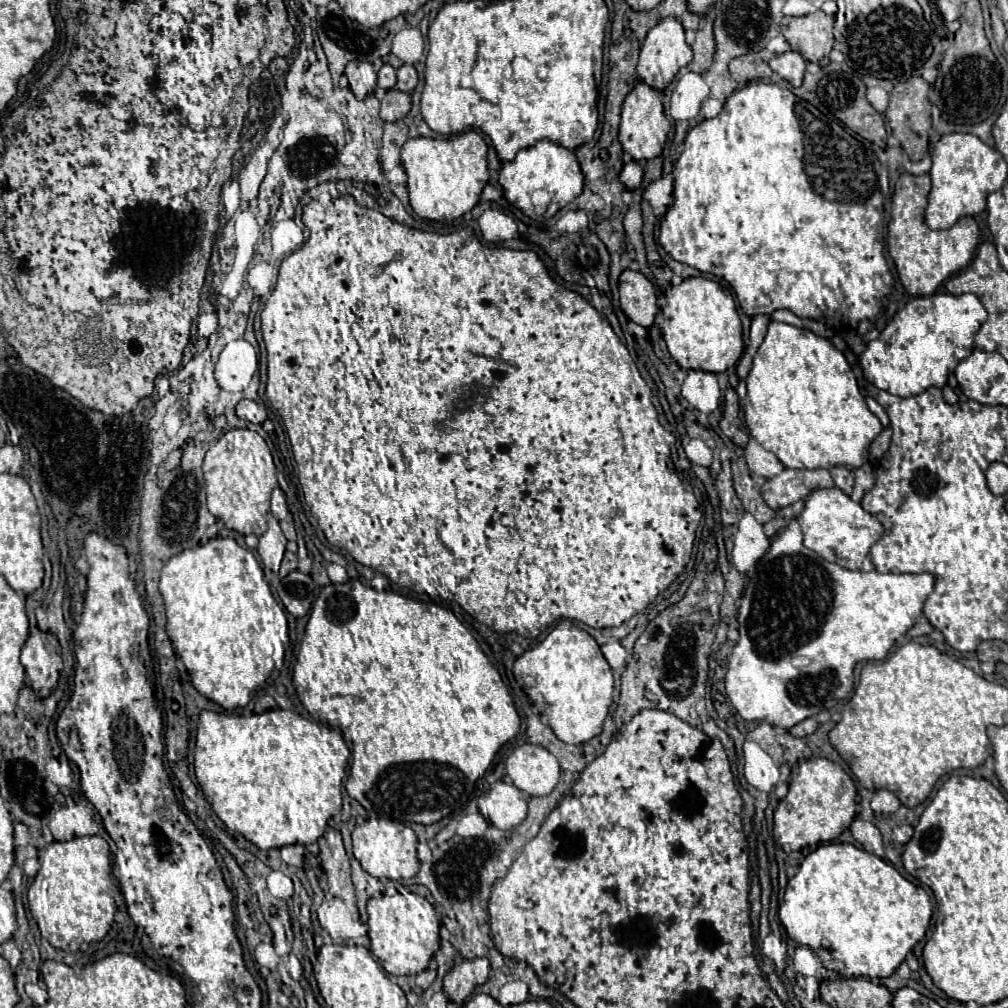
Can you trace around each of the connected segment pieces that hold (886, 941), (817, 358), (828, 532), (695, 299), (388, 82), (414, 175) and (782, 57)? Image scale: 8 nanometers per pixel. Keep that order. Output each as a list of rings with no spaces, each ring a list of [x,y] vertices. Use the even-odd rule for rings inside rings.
[[[823,844],[811,852],[799,872],[789,880],[783,906],[779,908],[781,924],[791,940],[809,946],[827,970],[843,978],[889,978],[913,946],[925,936],[931,922],[931,900],[921,886],[905,880],[889,862],[875,854],[855,848],[853,844]]]
[[[769,322],[769,332],[753,358],[747,376],[747,396],[742,401],[749,434],[765,450],[773,452],[787,468],[829,470],[831,466],[845,466],[857,470],[867,462],[869,444],[883,430],[879,418],[869,412],[843,352],[839,352],[829,340],[815,336],[809,328],[797,328],[785,322]]]
[[[839,488],[815,490],[807,500],[799,516],[799,526],[803,532],[803,544],[817,552],[827,562],[835,562],[847,570],[859,570],[869,548],[883,536],[881,522],[865,512],[861,504],[853,502]]]
[[[685,278],[679,286],[671,286],[663,308],[663,338],[673,360],[685,370],[719,374],[735,366],[743,354],[743,340],[733,296],[707,278]]]
[[[383,64],[383,68],[379,70],[379,78],[377,78],[377,84],[381,86],[381,88],[385,88],[385,90],[389,90],[389,88],[393,88],[395,86],[395,68],[391,66],[391,64]]]
[[[475,130],[451,138],[409,138],[401,150],[401,162],[409,176],[409,204],[421,218],[451,222],[469,212],[481,196],[489,180],[487,172],[487,144]]]
[[[783,52],[779,56],[775,56],[771,62],[769,62],[771,70],[777,72],[783,80],[787,80],[793,88],[799,88],[801,82],[803,82],[803,74],[805,74],[805,66],[807,62],[803,60],[803,56],[799,56],[799,52]]]

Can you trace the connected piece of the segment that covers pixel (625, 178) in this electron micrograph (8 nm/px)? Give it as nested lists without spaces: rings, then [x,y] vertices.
[[[631,160],[631,162],[627,162],[627,164],[623,166],[623,172],[621,172],[619,178],[621,178],[621,182],[623,182],[623,186],[625,186],[627,190],[635,190],[635,188],[639,188],[639,184],[641,184],[643,170],[641,170],[639,164],[635,164],[635,160]]]

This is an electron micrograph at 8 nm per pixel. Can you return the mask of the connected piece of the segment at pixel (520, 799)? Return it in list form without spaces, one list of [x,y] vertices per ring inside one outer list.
[[[499,780],[499,782],[491,784],[491,788],[489,788],[485,796],[479,798],[478,808],[482,815],[484,815],[485,811],[487,820],[489,820],[495,828],[499,828],[499,830],[511,830],[511,828],[519,826],[519,824],[525,820],[525,816],[527,816],[527,798],[525,798],[525,794],[523,794],[519,788],[515,788],[511,782]]]

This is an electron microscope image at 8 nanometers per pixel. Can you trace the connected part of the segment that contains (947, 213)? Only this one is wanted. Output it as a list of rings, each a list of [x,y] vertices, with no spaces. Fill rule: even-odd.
[[[945,134],[931,152],[931,192],[925,208],[925,222],[933,230],[951,228],[961,216],[975,216],[985,210],[987,196],[1007,180],[1003,156],[973,134]]]

